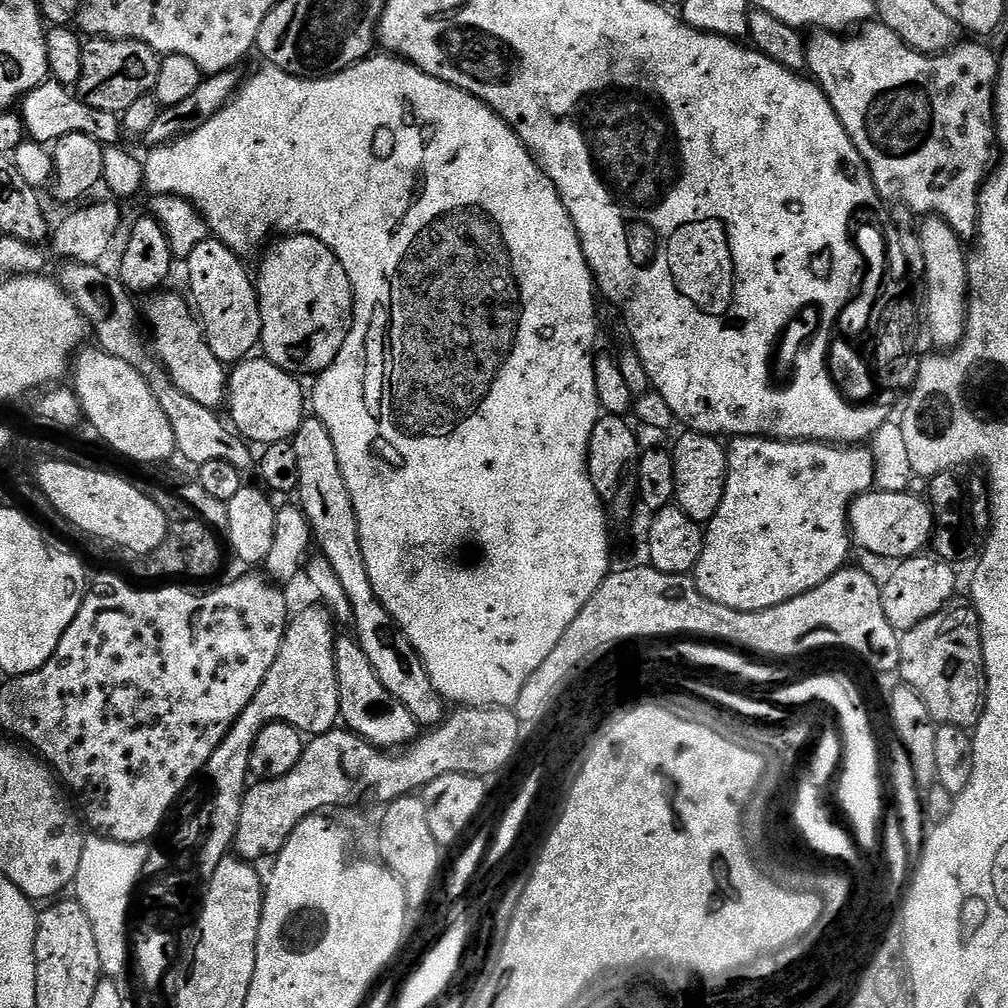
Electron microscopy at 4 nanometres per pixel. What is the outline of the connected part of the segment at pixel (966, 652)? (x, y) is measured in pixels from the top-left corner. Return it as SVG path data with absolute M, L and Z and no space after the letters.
M949 606L943 612L918 622L900 636L898 676L926 702L937 725L975 729L984 713L988 679L984 668L984 643L980 637L980 615L971 606Z

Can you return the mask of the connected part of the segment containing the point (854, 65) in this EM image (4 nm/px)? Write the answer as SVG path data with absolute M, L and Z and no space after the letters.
M869 22L851 34L837 34L820 30L815 35L816 37L813 40L809 39L806 44L808 50L807 71L809 73L813 72L811 75L814 77L815 83L819 84L826 94L830 106L834 106L846 134L850 134L854 146L862 154L881 201L893 200L893 205L909 208L912 213L919 214L921 217L941 216L961 238L975 237L976 219L980 217L980 190L984 187L984 182L988 179L990 169L993 167L994 145L998 140L996 109L994 107L996 102L996 77L1000 74L1000 61L997 53L992 53L984 45L987 43L984 42L972 42L976 44L960 42L949 48L948 51L933 56L916 52L913 48L904 44L898 38L898 34L894 34L894 30L887 28L883 22Z

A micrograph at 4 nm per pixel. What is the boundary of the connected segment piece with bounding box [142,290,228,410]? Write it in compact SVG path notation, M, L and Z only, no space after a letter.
M157 291L147 297L148 305L143 306L142 316L148 319L148 328L152 331L150 348L155 359L168 373L168 377L186 394L186 398L194 398L194 402L202 402L202 406L216 410L225 403L228 395L228 372L226 365L214 358L214 350L204 337L203 327L194 311L193 305L184 300L176 292Z

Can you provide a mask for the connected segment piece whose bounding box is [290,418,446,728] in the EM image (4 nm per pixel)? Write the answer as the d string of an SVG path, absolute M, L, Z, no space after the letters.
M305 418L290 443L297 455L298 504L312 527L312 539L319 555L330 562L330 567L342 581L346 598L350 598L351 627L356 628L354 639L360 643L370 666L374 666L378 682L382 682L382 686L406 706L410 714L414 715L417 725L424 728L437 726L446 715L446 702L434 690L430 674L426 674L426 666L420 661L407 635L394 623L386 606L382 606L374 594L374 586L370 586L370 574L366 574L366 562L362 558L354 502L350 502L350 490L346 490L346 482L338 466L338 454L334 454L334 442L330 442L326 426L321 420Z

